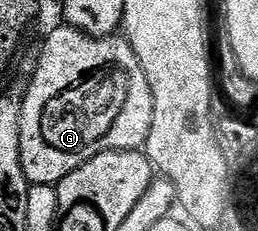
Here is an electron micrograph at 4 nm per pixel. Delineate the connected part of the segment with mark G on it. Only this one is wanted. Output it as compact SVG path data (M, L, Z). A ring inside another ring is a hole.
M60 25L47 35L43 48L39 51L39 60L35 63L35 72L31 75L31 84L27 92L21 95L21 125L19 126L19 164L23 166L23 175L28 184L50 183L57 185L73 169L85 165L93 157L103 151L137 151L146 144L149 129L153 125L153 89L149 89L149 77L145 77L145 69L141 69L141 61L137 61L137 53L127 44L126 38L114 35L84 35L76 27Z

